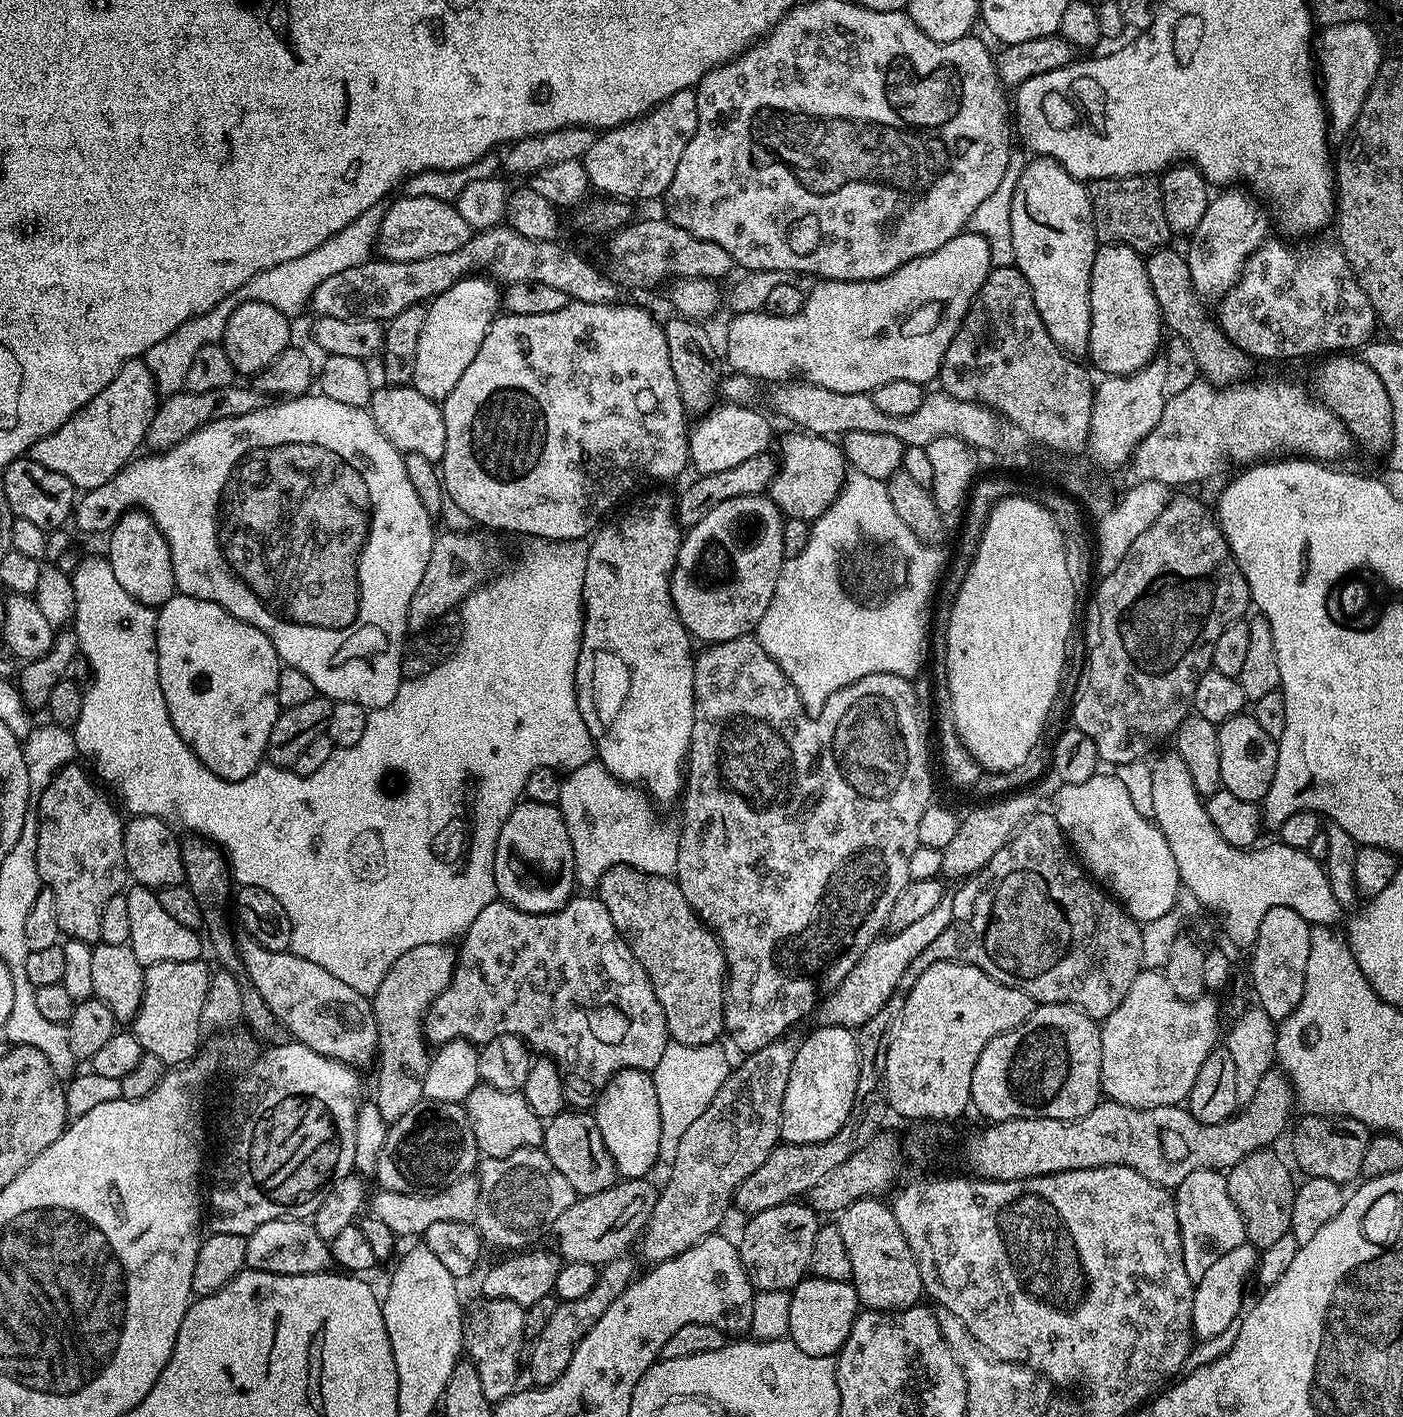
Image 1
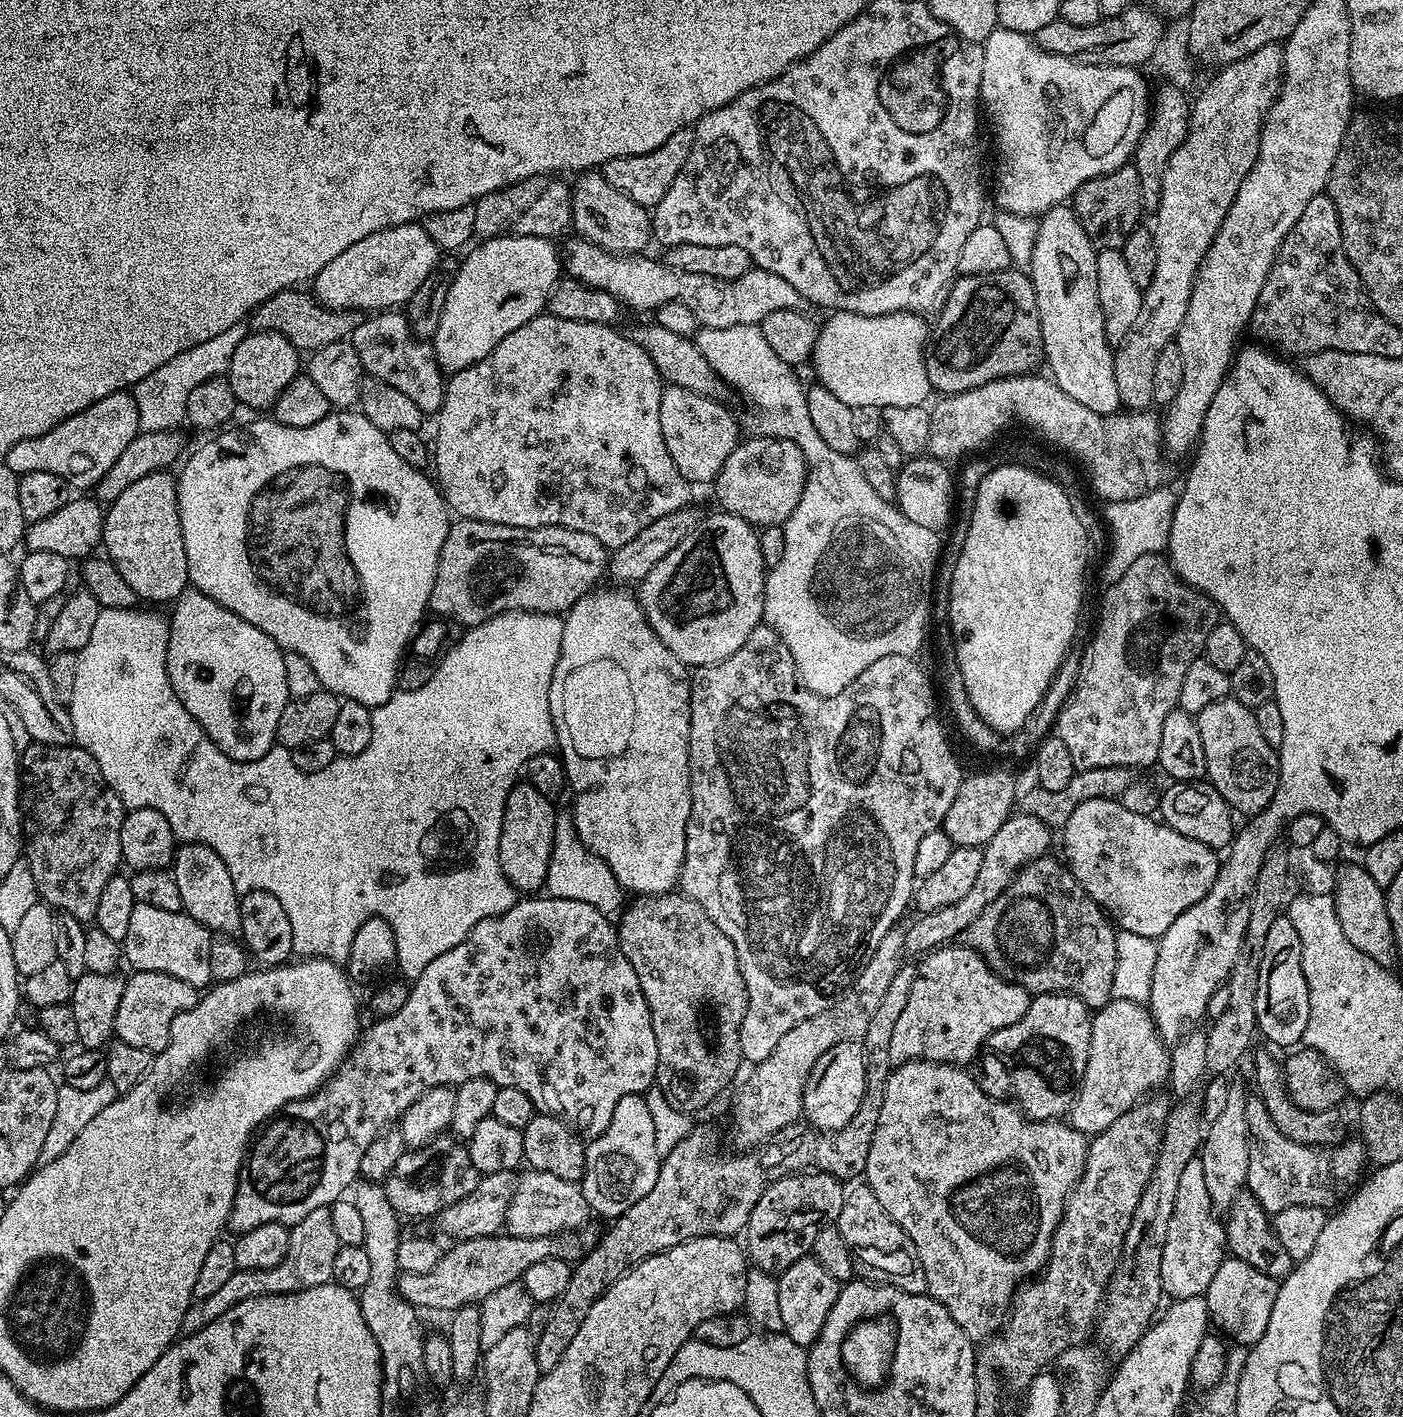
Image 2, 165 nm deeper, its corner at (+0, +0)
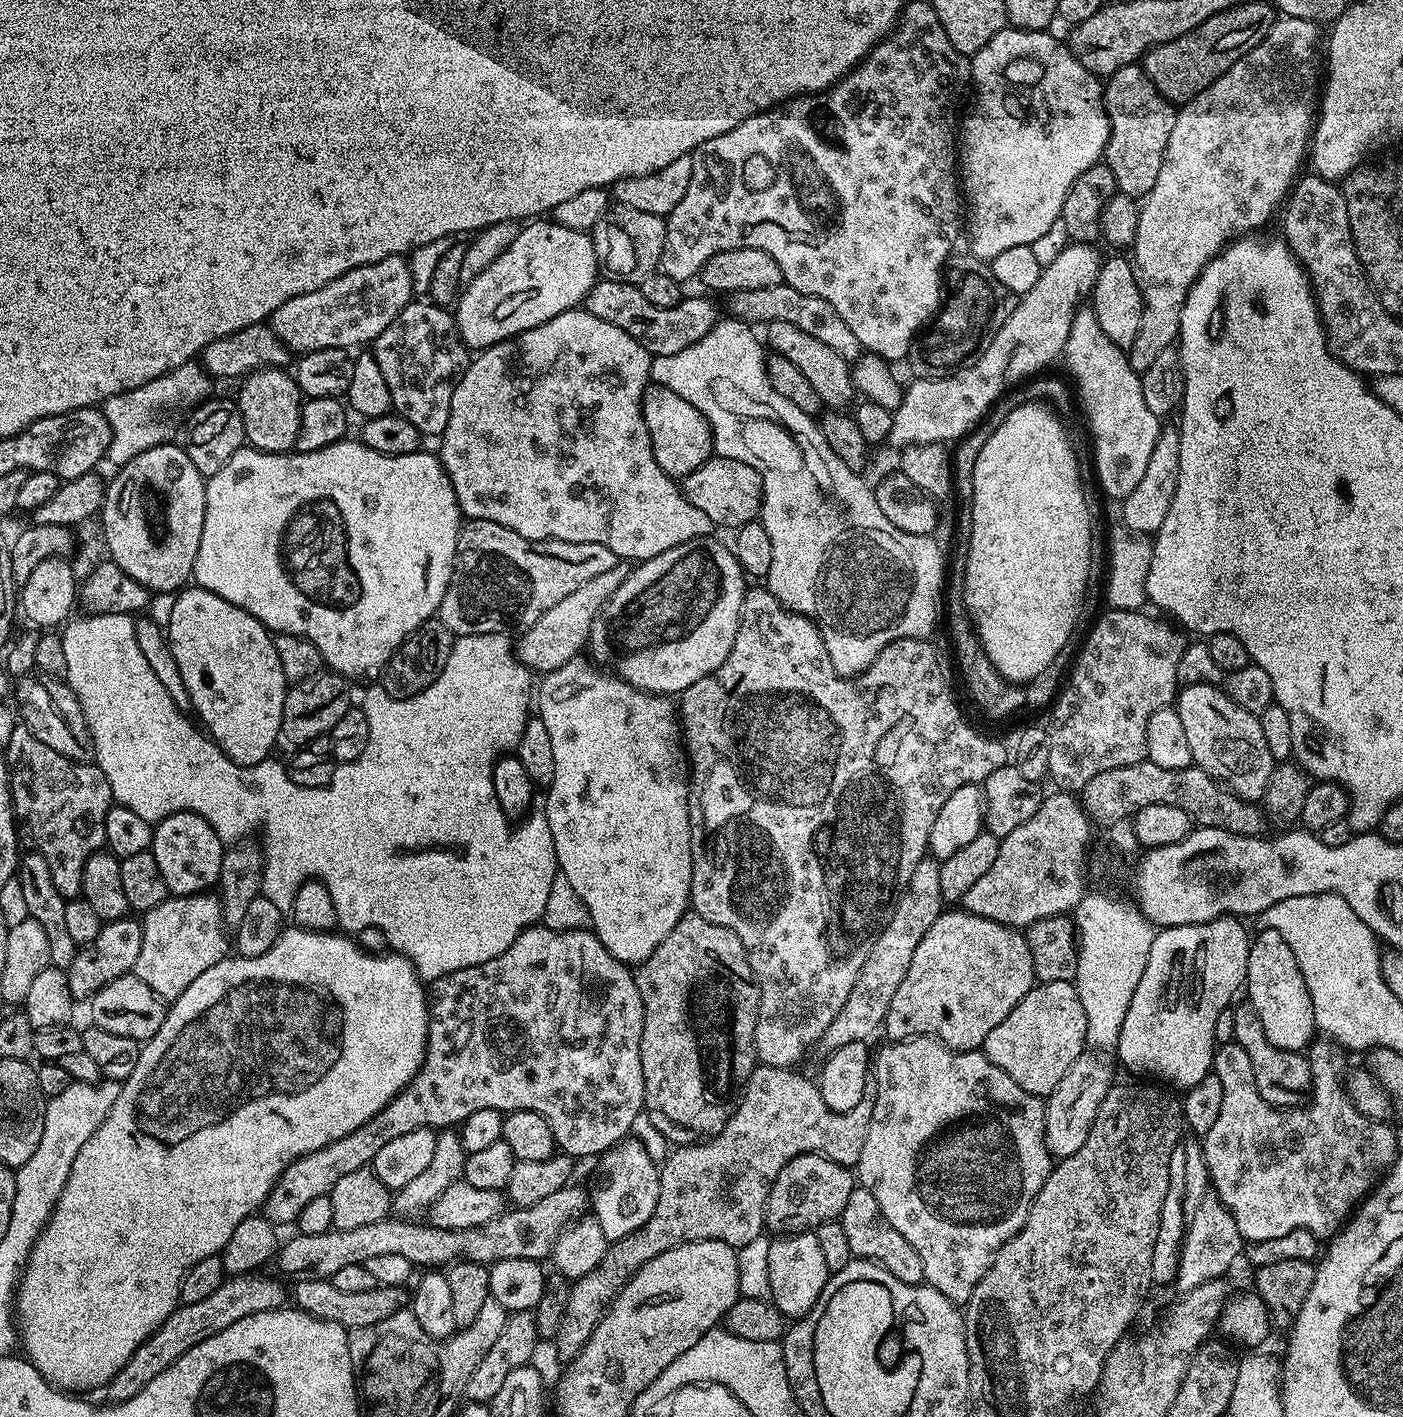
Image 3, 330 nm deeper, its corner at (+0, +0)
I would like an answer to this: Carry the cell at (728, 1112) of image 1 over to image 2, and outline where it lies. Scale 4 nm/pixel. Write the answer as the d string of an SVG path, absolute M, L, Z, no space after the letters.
M903 927L890 929L886 938L878 942L878 950L874 950L871 958L864 963L864 969L856 975L852 987L837 998L834 1006L830 1006L830 1010L822 1010L822 1014L814 1014L814 1018L806 1018L806 1022L798 1022L794 1030L786 1030L770 1058L751 1069L752 1073L745 1078L744 1085L732 1100L733 1149L755 1149L779 1137L779 1132L790 1127L796 1119L799 1121L804 1110L804 1087L810 1070L814 1070L814 1062L818 1062L818 1058L822 1058L822 1054L838 1042L865 1039L866 1026L870 1026L874 1010L878 1010L894 974L898 974L900 969L905 955L904 934Z

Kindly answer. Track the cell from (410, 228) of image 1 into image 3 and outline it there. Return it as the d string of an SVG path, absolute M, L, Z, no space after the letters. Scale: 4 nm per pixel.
M387 256L378 262L358 266L318 290L310 290L310 294L298 294L282 302L270 317L270 327L296 354L313 352L315 348L356 350L359 344L371 345L404 307L413 303L408 263L404 256Z

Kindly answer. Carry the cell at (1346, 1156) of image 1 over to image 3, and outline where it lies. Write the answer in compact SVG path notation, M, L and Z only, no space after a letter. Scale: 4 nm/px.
M1247 1002L1240 1003L1232 1008L1234 1014L1232 1038L1235 1043L1242 1046L1242 1050L1246 1050L1246 1055L1250 1058L1250 1070L1254 1070L1254 1082L1258 1086L1258 1094L1276 1108L1297 1107L1309 1095L1312 1087L1312 1071L1308 1065L1307 1055L1304 1052L1284 1050L1274 1046L1274 1042L1266 1038L1262 1030L1262 1018L1258 1018L1254 1006Z

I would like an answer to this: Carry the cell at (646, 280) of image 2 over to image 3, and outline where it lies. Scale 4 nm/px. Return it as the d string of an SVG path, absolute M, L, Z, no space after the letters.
M782 282L778 286L766 286L766 290L733 292L730 300L732 300L731 315L749 325L766 326L770 322L790 322L793 326L798 326L798 330L818 338L818 342L826 342L826 346L830 346L830 350L834 350L834 354L838 354L843 360L855 362L862 355L858 338L854 338L850 326L846 326L846 321L842 319L842 314L838 314L838 310L834 310L830 302L814 298L814 294L802 294L802 290L794 290Z

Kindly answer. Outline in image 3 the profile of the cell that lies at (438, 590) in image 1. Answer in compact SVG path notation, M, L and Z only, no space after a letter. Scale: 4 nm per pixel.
M474 520L465 523L460 529L456 561L438 609L438 618L452 631L453 637L507 633L508 628L523 630L538 622L538 618L542 618L550 606L562 602L566 594L578 590L578 586L590 582L590 578L606 574L606 570L614 570L617 563L614 550L606 550L606 546L561 540L531 540L522 538L522 534L514 534L514 530L506 526L498 526L498 522Z

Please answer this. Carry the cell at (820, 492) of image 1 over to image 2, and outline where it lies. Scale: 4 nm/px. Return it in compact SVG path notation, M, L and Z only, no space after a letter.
M753 435L753 440L741 439L736 449L726 458L722 470L715 478L716 500L721 509L757 529L775 524L783 526L794 514L806 490L806 457L803 447L795 440L779 436Z

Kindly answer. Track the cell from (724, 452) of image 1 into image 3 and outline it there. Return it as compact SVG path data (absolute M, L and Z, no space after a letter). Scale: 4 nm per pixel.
M649 386L644 391L642 414L646 418L646 426L650 430L650 442L654 450L654 458L662 470L673 478L689 476L698 466L712 459L712 428L706 418L686 398L678 398L674 390L666 390L659 386Z

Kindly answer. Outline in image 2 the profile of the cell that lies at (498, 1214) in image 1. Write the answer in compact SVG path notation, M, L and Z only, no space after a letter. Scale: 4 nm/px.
M524 1170L519 1173L504 1222L509 1236L542 1238L575 1233L580 1230L576 1228L583 1226L587 1216L590 1216L590 1209L580 1192L579 1183L554 1178L554 1174L549 1172Z

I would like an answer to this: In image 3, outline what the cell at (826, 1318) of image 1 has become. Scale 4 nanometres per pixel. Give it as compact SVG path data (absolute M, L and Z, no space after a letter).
M815 1231L798 1232L772 1240L770 1246L770 1299L786 1318L799 1318L818 1302L829 1278Z

